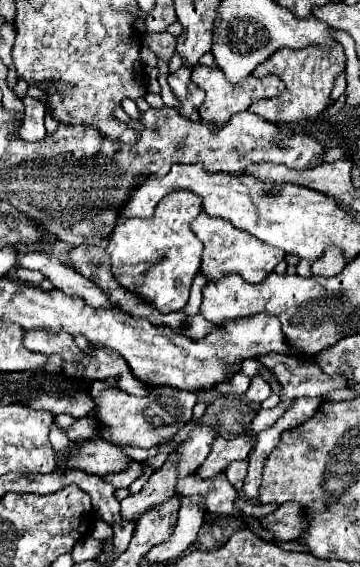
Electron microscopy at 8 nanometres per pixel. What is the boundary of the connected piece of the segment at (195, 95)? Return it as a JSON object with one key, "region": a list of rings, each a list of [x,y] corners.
{"region":[[[180,67],[176,73],[168,75],[168,83],[180,103],[178,113],[190,121],[202,121],[198,115],[198,109],[202,103],[202,91],[192,83],[190,73],[192,73],[192,69],[188,71],[186,67]]]}

